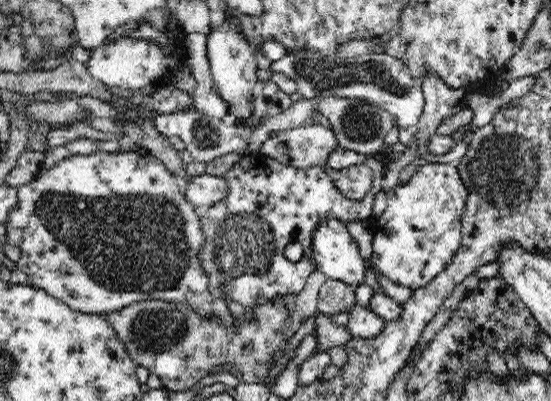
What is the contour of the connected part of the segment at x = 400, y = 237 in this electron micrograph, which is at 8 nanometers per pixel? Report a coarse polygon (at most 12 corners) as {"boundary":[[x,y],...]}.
{"boundary":[[418,167],[368,219],[379,275],[412,290],[454,259],[468,190]]}

